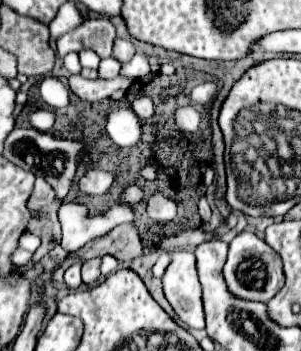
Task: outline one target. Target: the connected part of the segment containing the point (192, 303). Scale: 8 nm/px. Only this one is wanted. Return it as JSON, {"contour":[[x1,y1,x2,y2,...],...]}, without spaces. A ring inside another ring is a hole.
{"contour":[[188,250,172,252,172,262,164,272,162,284,166,300,170,302,178,318,188,328,204,329,206,322,194,253]]}

